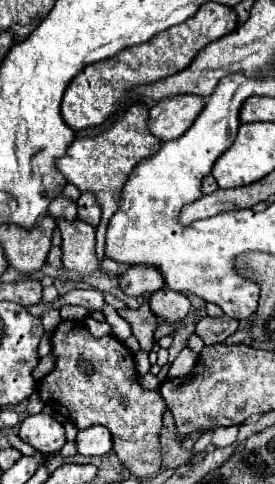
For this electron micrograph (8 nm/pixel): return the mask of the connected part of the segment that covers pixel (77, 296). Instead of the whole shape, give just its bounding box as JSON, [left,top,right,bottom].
[52,288,102,312]

